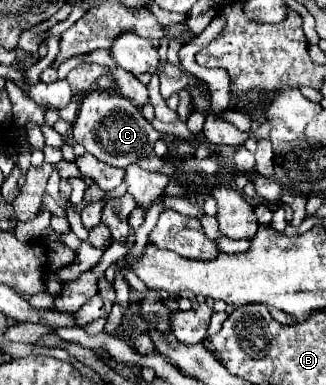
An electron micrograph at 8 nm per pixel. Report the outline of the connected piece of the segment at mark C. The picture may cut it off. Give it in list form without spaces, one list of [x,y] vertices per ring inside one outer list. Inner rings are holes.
[[[117,91],[87,93],[79,103],[77,119],[73,123],[75,143],[81,143],[87,153],[95,155],[97,159],[113,167],[127,167],[129,163],[137,163],[139,157],[153,151],[153,145],[159,137],[161,135],[141,115],[141,109]]]

